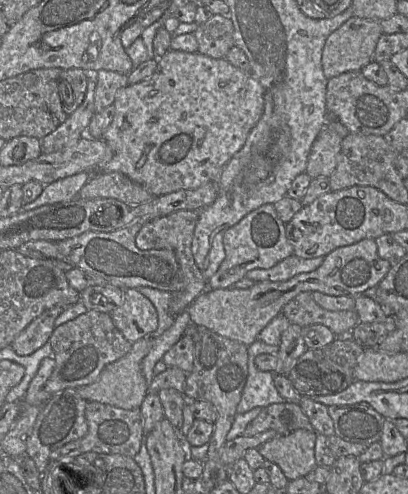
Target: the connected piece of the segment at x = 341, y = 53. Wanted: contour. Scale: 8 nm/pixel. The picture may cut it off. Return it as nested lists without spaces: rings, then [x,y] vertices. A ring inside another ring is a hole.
[[[353,16],[328,36],[322,52],[322,68],[327,79],[349,71],[360,71],[374,60],[377,42],[384,33],[380,21]]]

